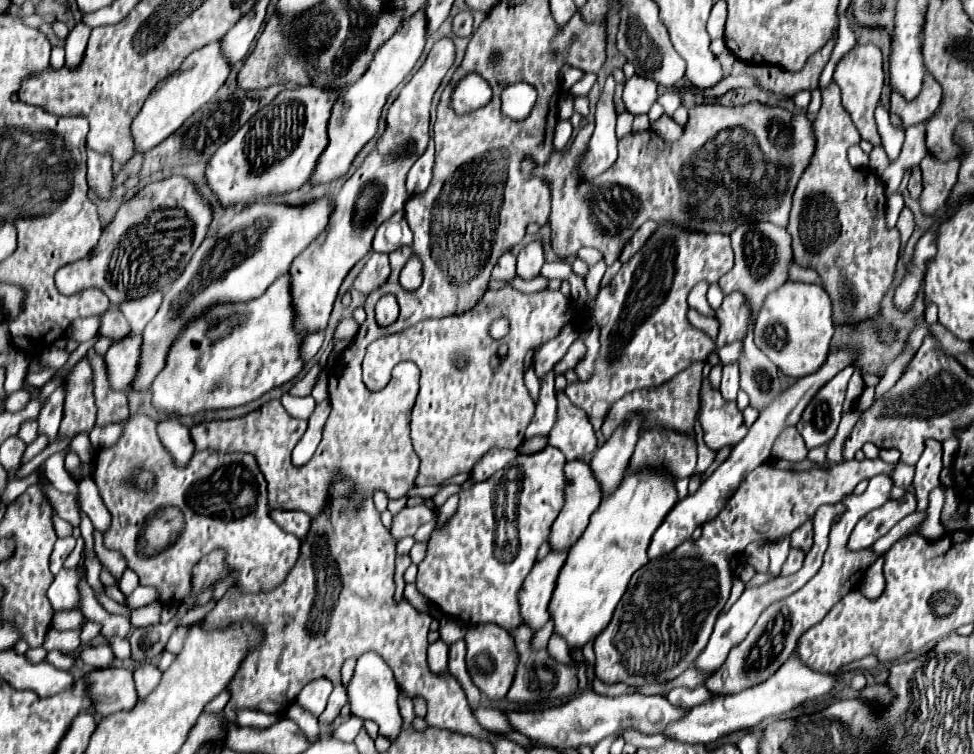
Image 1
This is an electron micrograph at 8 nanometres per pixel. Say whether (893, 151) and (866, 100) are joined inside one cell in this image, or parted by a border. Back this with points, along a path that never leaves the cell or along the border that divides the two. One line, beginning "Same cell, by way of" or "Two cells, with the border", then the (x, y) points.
Two cells, with the border (880, 100), (874, 112), (874, 118), (876, 121), (878, 134), (881, 140), (881, 146)

